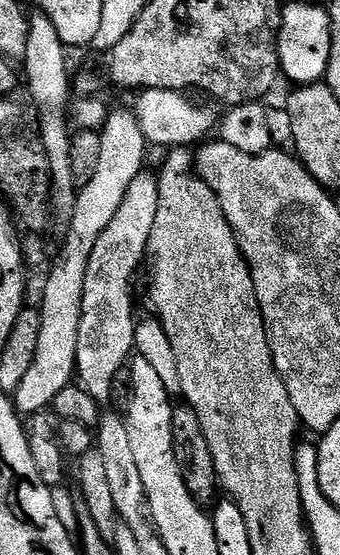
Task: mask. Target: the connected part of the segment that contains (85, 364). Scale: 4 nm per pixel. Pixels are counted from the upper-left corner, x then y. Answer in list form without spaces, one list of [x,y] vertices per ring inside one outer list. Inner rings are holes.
[[[150,172],[139,174],[137,180],[129,184],[129,189],[125,192],[125,200],[121,200],[121,208],[117,208],[109,228],[101,232],[97,244],[93,247],[93,256],[89,256],[89,268],[85,272],[85,292],[81,300],[81,324],[77,332],[75,372],[78,385],[100,404],[110,403],[113,376],[117,376],[117,372],[124,369],[132,357],[131,349],[135,346],[135,306],[131,303],[131,281],[134,280],[139,265],[148,257],[147,245],[149,236],[153,232],[153,220],[157,220],[158,203],[158,177]]]

